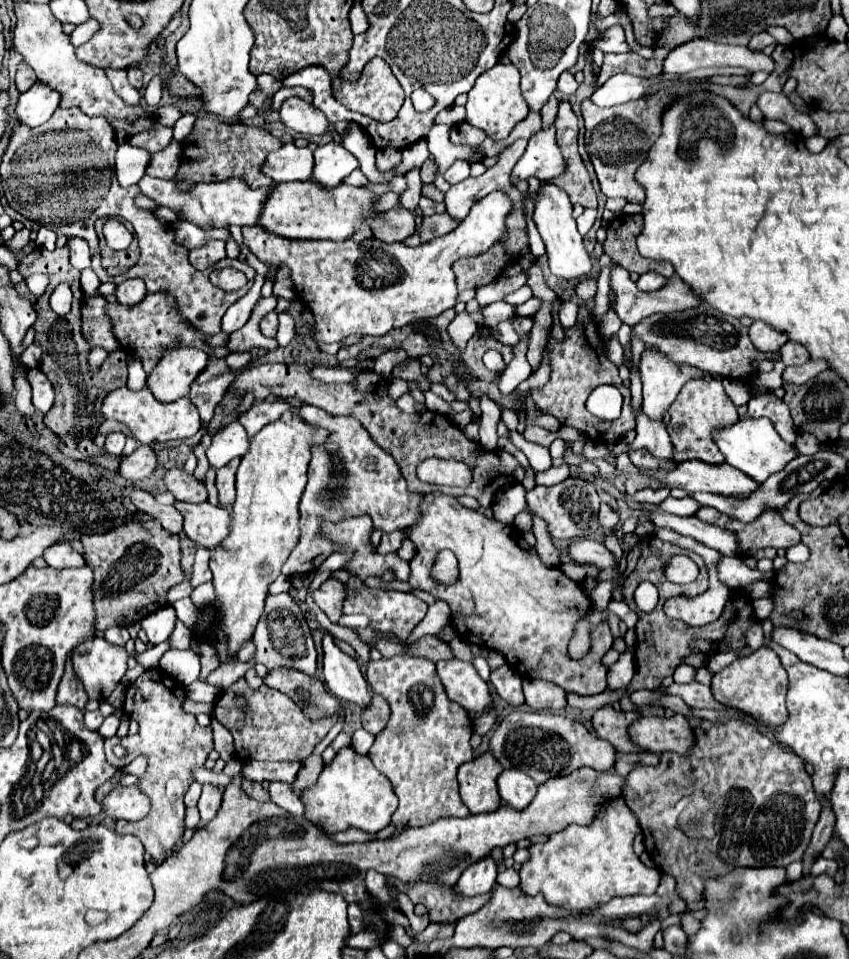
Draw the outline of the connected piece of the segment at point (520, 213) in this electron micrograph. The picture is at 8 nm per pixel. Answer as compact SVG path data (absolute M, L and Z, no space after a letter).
M514 208L510 213L510 219L506 219L506 225L510 227L510 237L506 243L496 243L490 251L478 257L462 257L454 261L452 271L456 275L458 291L488 285L490 281L498 279L504 265L520 259L520 255L526 253L528 235L524 209Z

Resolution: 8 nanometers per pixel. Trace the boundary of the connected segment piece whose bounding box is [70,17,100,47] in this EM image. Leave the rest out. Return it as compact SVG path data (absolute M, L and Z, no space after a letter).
M88 19L86 23L82 23L82 25L78 25L76 29L74 29L74 33L70 35L70 39L72 39L72 45L74 47L80 47L80 45L84 45L84 43L88 43L96 33L100 31L100 23L96 21L96 19Z

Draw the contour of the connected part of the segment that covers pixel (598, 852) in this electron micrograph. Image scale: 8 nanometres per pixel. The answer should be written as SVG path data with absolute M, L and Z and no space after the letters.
M622 797L612 799L600 807L594 821L586 827L582 825L568 825L562 831L556 831L548 837L546 843L530 845L530 859L522 863L520 869L520 889L528 895L544 893L546 901L552 905L560 905L566 909L582 911L592 909L604 901L610 901L614 895L652 895L660 883L660 871L646 867L632 849L634 837L640 833L638 821L634 819L632 811L624 803Z

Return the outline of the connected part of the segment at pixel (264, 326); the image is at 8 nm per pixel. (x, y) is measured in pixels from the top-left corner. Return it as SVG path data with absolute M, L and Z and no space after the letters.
M268 313L268 315L264 315L262 321L260 321L260 331L262 331L262 335L270 335L270 337L274 337L276 331L278 331L278 315L276 315L276 313Z

